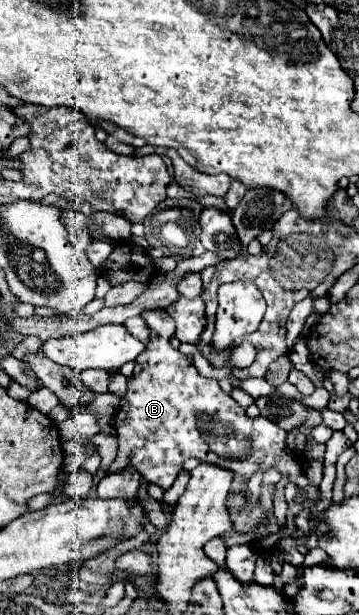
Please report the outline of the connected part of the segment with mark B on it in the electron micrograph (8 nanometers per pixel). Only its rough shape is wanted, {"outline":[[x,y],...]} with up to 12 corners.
{"outline":[[163,309],[113,419],[119,451],[166,491],[183,461],[277,467],[305,489],[287,433],[251,419],[171,347]]}

